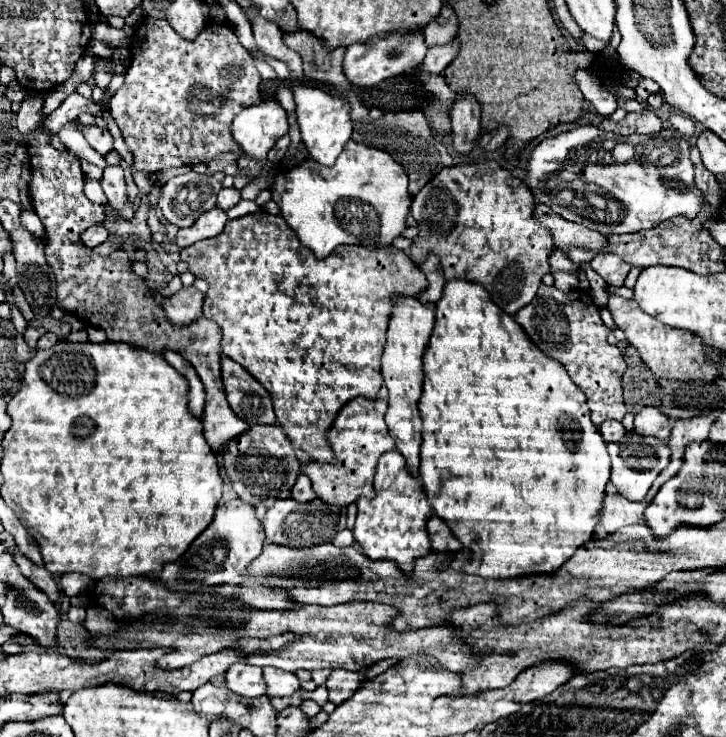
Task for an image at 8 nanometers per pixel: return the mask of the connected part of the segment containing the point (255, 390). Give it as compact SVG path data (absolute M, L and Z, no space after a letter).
M221 358L221 376L231 410L251 424L275 424L275 412L269 392L235 360Z

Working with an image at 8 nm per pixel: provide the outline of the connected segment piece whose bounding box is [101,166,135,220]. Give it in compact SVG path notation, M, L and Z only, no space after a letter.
M107 166L107 168L103 170L101 186L103 186L103 192L105 192L107 200L109 200L109 206L117 208L123 220L131 220L133 214L135 214L135 210L133 210L133 206L127 202L123 168L121 168L121 166Z

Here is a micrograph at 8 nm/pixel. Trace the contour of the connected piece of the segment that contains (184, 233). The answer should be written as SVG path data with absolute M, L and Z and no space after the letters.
M213 208L213 210L207 210L205 214L201 214L195 224L187 226L187 228L179 228L177 236L175 236L175 242L179 248L187 248L199 240L205 240L205 238L213 238L217 234L221 234L221 230L225 228L225 222L227 222L227 212L221 210L221 208Z

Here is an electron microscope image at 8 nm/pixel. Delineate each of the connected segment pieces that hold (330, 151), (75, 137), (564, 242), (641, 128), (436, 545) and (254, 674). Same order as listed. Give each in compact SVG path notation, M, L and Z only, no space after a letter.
M293 86L293 96L297 104L297 122L301 128L301 138L309 148L313 160L331 166L341 154L345 142L351 138L353 120L351 120L351 104L341 96L333 96L319 86Z
M67 124L59 134L61 142L65 144L65 148L75 154L79 160L87 160L89 164L95 164L95 166L107 166L105 164L105 158L101 154L97 154L83 138L83 134L79 130L73 130L73 124Z
M537 204L535 214L543 226L549 226L549 230L553 230L555 246L565 252L571 250L573 246L585 248L585 250L595 250L595 252L609 246L609 242L603 234L597 234L595 230L589 230L585 226L579 226L579 224L573 224L573 222L561 218L545 204Z
M645 108L641 112L629 112L619 122L603 120L601 128L603 130L611 130L611 132L619 132L623 136L629 136L633 132L637 132L637 134L655 134L655 132L659 132L663 128L663 122L653 110Z
M431 516L429 518L427 532L429 532L429 540L431 540L431 548L433 550L457 552L457 550L463 548L463 544L455 538L455 534L451 534L449 526L439 516Z
M245 662L233 664L227 674L227 688L235 694L243 694L245 698L257 698L265 694L265 680L261 676L259 666L251 666Z

